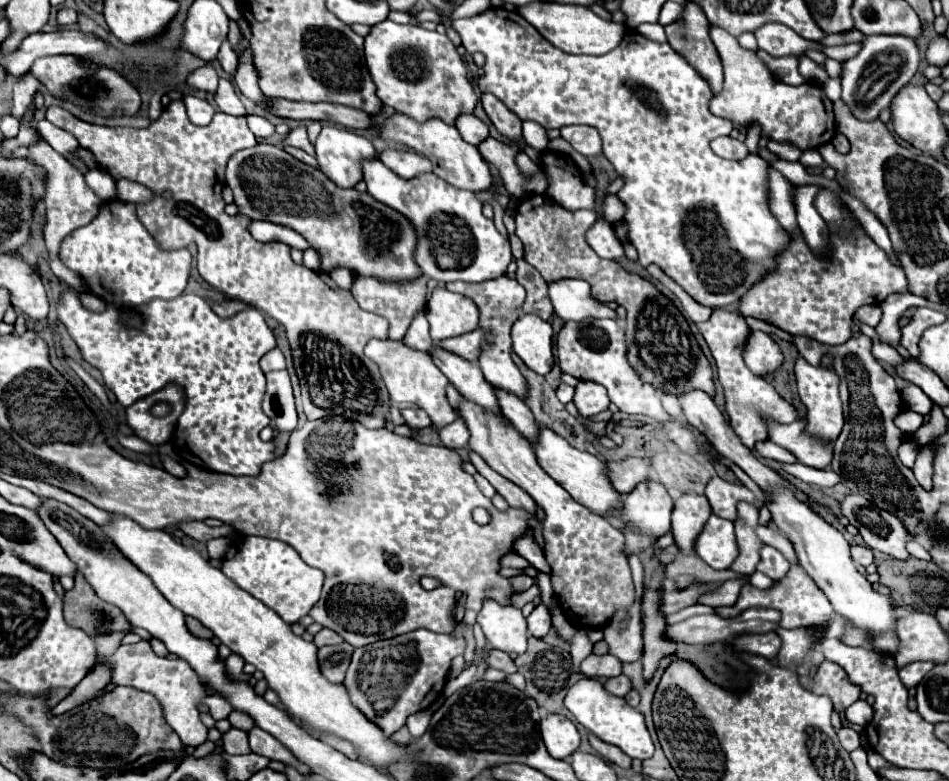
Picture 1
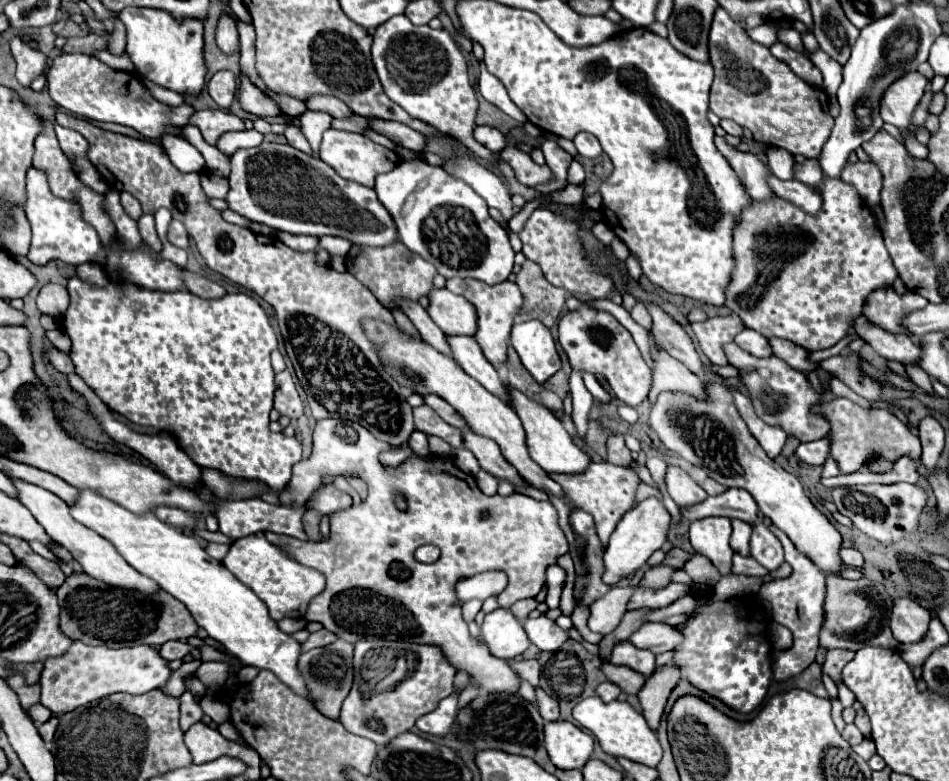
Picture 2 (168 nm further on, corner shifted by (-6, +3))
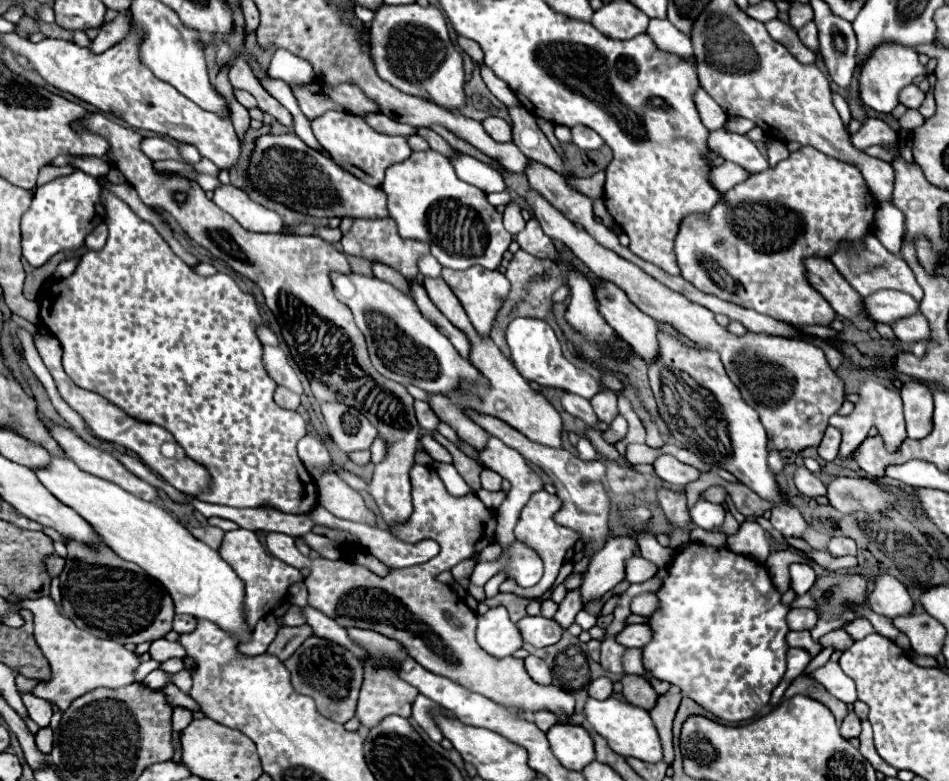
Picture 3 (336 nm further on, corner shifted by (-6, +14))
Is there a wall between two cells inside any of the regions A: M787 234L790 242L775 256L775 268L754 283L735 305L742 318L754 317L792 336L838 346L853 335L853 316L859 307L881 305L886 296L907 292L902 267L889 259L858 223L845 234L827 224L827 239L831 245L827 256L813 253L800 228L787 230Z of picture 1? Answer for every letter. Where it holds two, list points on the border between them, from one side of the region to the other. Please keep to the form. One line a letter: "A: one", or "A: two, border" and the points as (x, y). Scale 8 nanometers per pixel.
A: one

